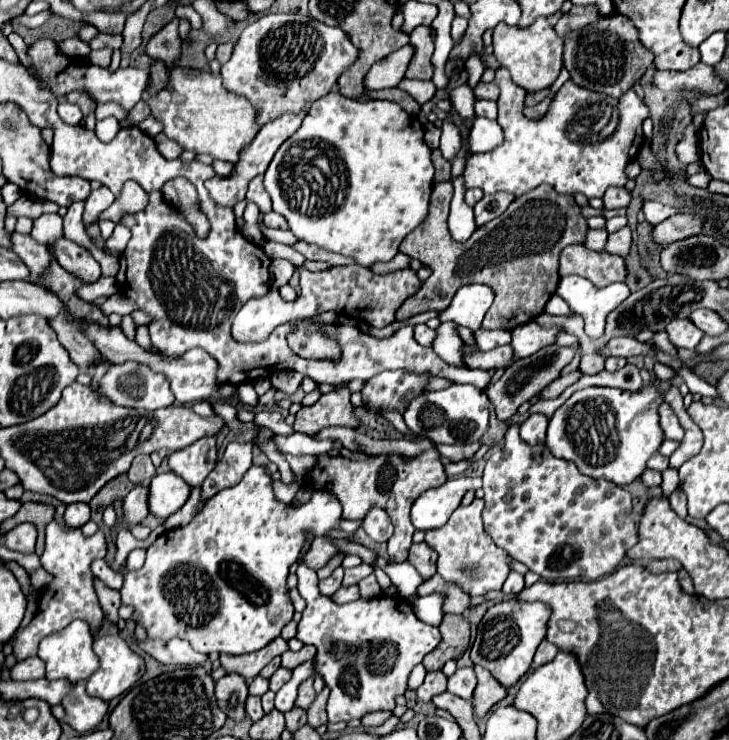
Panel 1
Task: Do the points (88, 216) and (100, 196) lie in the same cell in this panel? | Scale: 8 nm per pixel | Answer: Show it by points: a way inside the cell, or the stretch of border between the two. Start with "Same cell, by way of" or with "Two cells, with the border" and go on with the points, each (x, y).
Same cell, by way of (96, 206)

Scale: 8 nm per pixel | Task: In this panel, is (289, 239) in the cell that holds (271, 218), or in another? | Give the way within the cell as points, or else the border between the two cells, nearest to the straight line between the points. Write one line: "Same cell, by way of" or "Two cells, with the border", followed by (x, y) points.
Two cells, with the border (261, 218), (262, 222), (268, 228), (275, 228), (281, 230), (288, 229)

